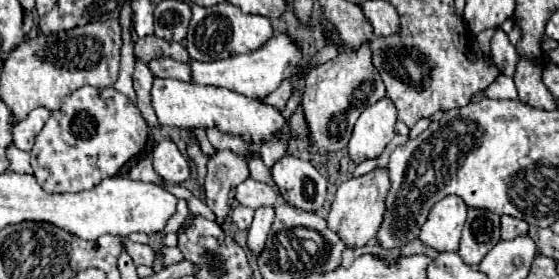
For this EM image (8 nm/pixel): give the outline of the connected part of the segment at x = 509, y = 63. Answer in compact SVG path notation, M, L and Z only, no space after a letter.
M495 29L493 39L490 42L491 54L494 62L496 63L499 71L507 77L513 77L515 73L515 65L517 65L517 51L515 47L509 43L507 33L503 29Z

